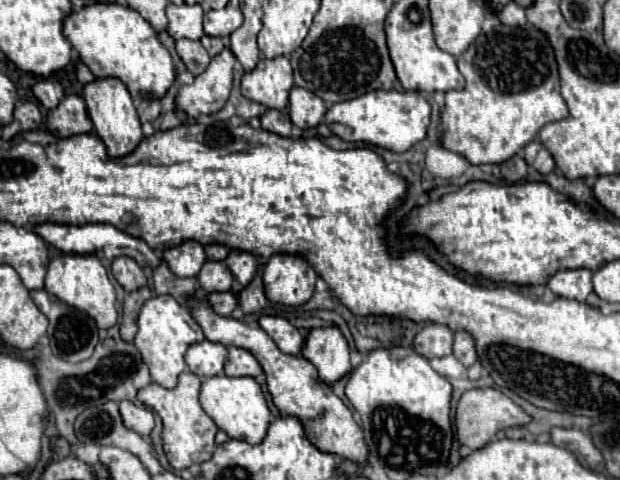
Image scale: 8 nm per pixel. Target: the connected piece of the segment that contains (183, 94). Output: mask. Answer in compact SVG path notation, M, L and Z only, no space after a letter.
M229 48L221 50L211 58L211 64L203 74L195 76L191 84L181 86L175 98L175 106L187 112L191 118L219 112L229 98L235 62L237 58L233 58L233 52Z

